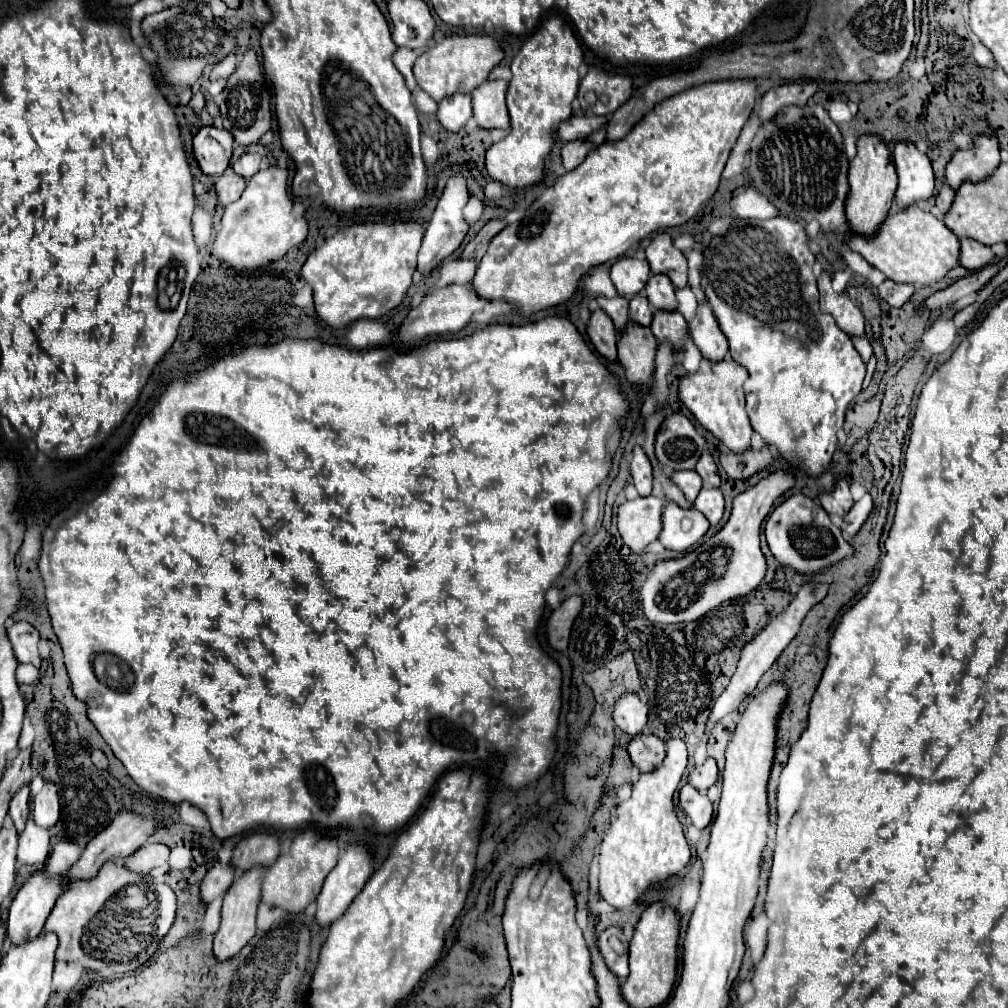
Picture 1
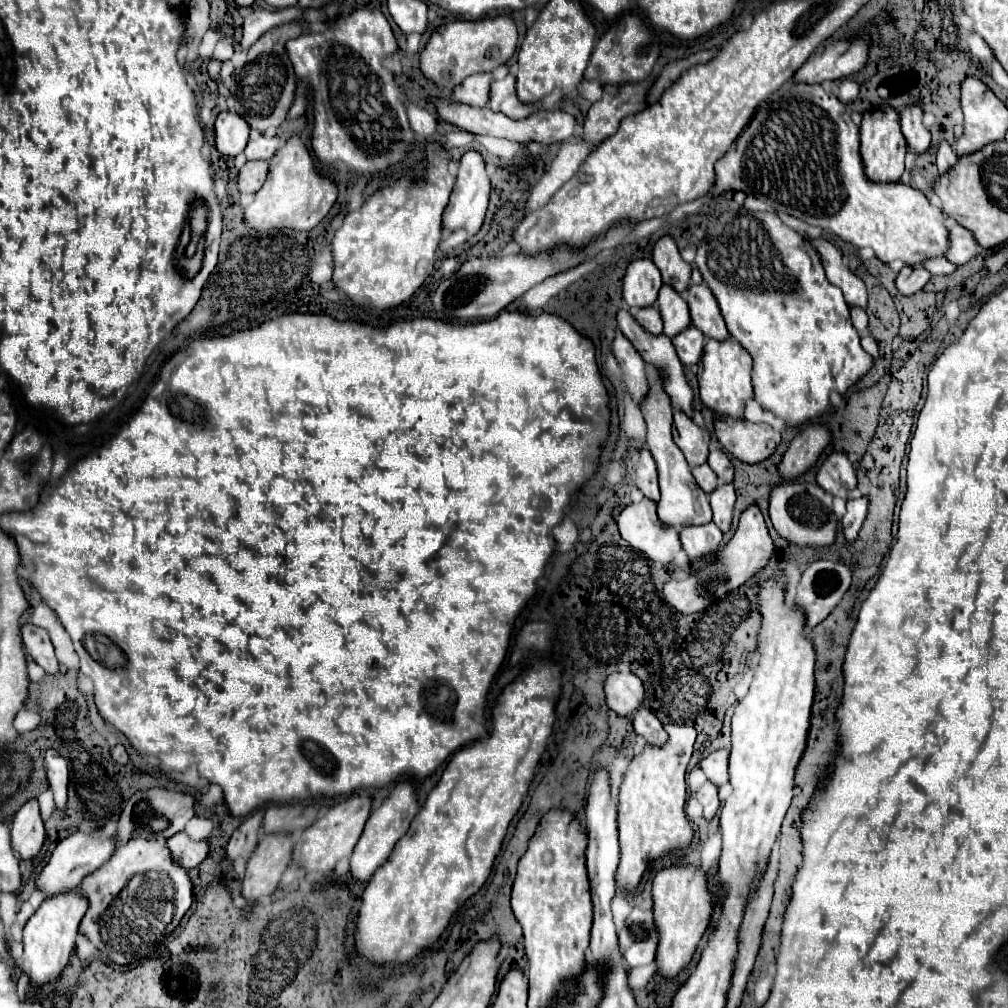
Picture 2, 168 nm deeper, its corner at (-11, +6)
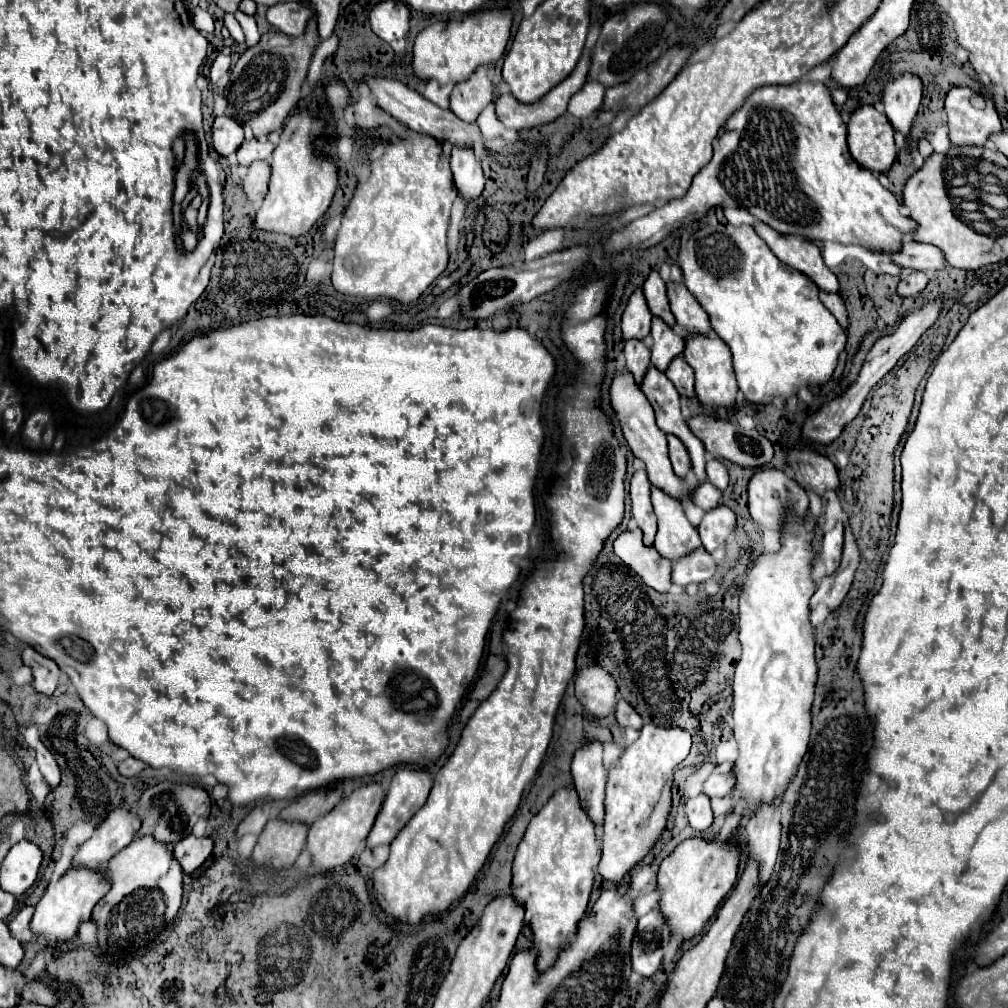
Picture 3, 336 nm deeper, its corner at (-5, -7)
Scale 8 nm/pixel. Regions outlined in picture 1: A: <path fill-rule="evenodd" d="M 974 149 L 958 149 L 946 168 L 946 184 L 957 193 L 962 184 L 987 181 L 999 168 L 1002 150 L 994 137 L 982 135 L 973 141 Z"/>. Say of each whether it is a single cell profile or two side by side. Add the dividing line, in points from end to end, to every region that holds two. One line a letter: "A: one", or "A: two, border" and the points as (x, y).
A: one

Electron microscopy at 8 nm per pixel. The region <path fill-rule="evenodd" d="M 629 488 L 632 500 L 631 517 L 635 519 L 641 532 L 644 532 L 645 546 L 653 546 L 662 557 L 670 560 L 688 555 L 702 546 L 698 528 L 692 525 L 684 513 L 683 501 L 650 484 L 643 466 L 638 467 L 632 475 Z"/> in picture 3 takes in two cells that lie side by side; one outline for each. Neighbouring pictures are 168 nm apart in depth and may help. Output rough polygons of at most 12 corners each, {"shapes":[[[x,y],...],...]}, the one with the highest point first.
{"shapes":[[[645,468],[630,479],[631,517],[653,546],[657,517]],[[652,485],[653,547],[675,560],[702,546],[682,500]]]}

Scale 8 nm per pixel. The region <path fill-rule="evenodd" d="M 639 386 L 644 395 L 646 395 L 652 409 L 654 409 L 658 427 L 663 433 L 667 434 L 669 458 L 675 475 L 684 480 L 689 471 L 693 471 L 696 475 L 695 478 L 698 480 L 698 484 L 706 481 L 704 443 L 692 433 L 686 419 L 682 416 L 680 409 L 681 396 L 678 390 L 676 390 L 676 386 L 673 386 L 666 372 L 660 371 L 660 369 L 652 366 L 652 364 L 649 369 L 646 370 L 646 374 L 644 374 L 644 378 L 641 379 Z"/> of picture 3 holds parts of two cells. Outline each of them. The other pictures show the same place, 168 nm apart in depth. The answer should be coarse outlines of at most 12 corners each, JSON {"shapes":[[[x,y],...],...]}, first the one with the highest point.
{"shapes":[[[652,366],[639,386],[665,434],[690,455],[698,484],[706,481],[704,443],[680,409],[666,372]],[[667,434],[675,475],[684,480],[692,469],[690,455],[676,435]]]}

